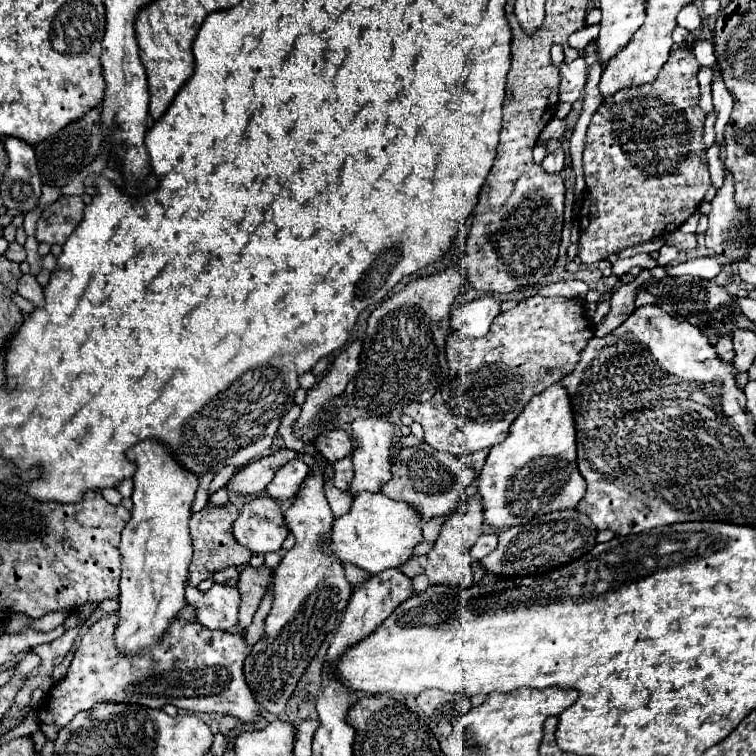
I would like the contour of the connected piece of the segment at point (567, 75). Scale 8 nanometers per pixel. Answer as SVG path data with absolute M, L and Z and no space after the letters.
M577 57L573 63L561 67L561 87L559 87L561 101L575 103L581 99L585 89L585 75L587 75L587 63L583 57Z

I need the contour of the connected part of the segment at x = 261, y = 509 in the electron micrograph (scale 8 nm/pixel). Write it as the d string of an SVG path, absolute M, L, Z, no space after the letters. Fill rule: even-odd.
M269 497L249 501L233 523L233 537L251 553L279 551L287 537L287 527L277 501Z

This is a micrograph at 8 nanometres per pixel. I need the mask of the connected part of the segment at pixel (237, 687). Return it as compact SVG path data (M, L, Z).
M105 615L85 631L67 677L59 681L39 705L39 725L47 739L55 739L57 731L67 725L77 711L93 709L97 701L139 703L153 709L171 703L177 709L195 713L231 715L247 725L259 721L259 705L243 677L243 661L249 655L243 635L209 631L199 623L175 619L159 645L149 647L141 655L123 657L115 651L115 625L117 615Z

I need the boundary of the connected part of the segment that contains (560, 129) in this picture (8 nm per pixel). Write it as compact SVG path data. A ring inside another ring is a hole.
M553 119L553 121L541 131L541 139L561 139L563 133L565 133L565 121Z

